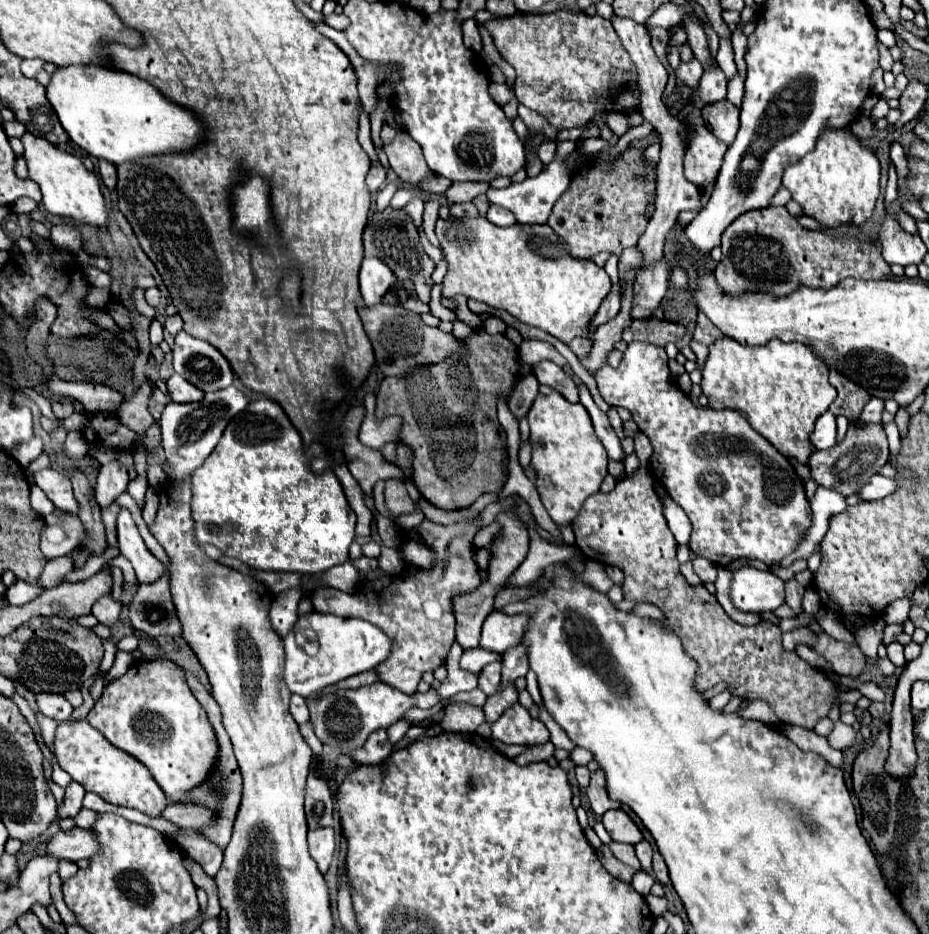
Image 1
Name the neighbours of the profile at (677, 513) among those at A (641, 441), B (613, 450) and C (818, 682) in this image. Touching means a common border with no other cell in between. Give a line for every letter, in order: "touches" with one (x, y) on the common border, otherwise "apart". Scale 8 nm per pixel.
A: apart
B: apart
C: touches (666, 520)

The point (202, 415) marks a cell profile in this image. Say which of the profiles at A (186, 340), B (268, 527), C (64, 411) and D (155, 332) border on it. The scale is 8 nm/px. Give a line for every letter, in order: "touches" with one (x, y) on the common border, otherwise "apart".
A: touches (217, 390)
B: touches (219, 440)
C: apart
D: apart

